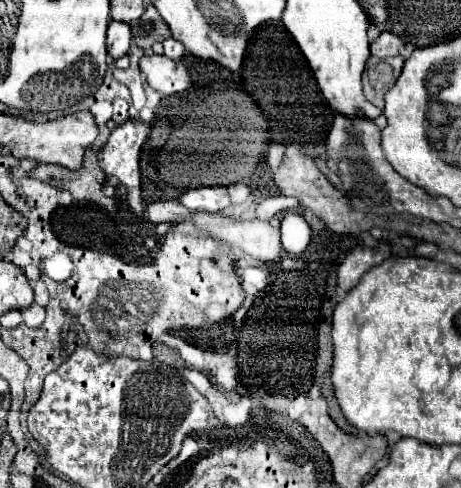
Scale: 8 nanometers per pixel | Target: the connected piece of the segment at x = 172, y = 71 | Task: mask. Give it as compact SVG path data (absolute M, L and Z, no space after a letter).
M145 54L139 66L141 66L141 72L147 76L149 86L161 94L185 92L191 86L191 74L183 60Z

